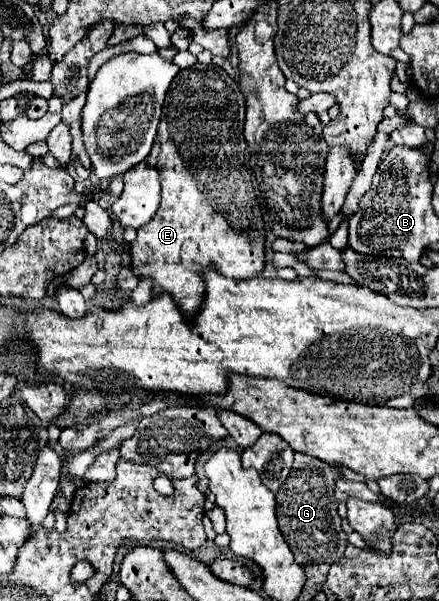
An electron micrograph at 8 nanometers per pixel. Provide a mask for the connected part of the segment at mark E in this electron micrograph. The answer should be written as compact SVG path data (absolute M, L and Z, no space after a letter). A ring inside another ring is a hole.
M197 63L177 73L165 99L157 139L147 157L149 165L161 171L161 205L155 217L137 229L137 239L131 243L131 271L139 279L153 281L153 295L173 295L173 301L185 315L197 315L197 307L203 303L205 267L215 267L215 271L231 279L253 279L265 269L265 223L245 167L247 143L243 123L245 97L239 83L225 69L213 63Z

